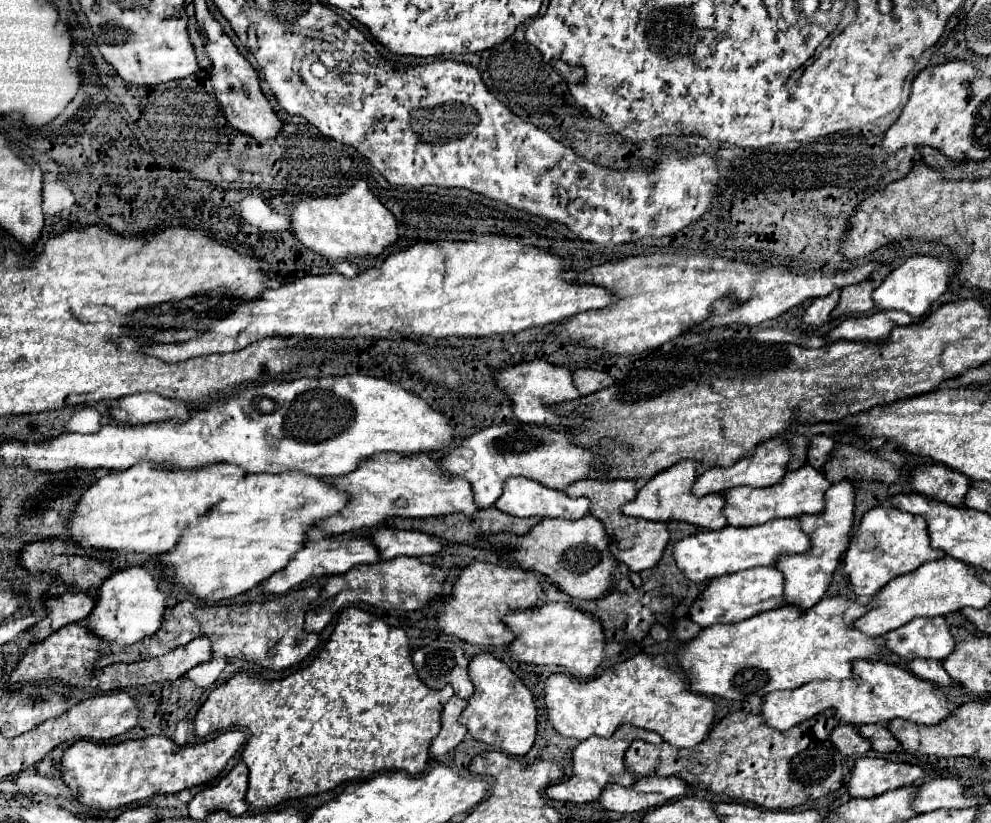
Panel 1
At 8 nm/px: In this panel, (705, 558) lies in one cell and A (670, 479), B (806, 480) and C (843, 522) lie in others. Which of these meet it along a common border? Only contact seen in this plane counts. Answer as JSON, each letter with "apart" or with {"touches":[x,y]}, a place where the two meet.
{"A":{"touches":[713,530]},"B":{"touches":[763,523]},"C":{"touches":[797,553]}}

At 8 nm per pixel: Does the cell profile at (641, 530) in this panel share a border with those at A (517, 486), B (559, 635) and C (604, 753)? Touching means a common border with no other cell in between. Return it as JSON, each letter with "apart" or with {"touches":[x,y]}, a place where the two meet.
{"A":{"touches":[580,496]},"B":"apart","C":"apart"}

